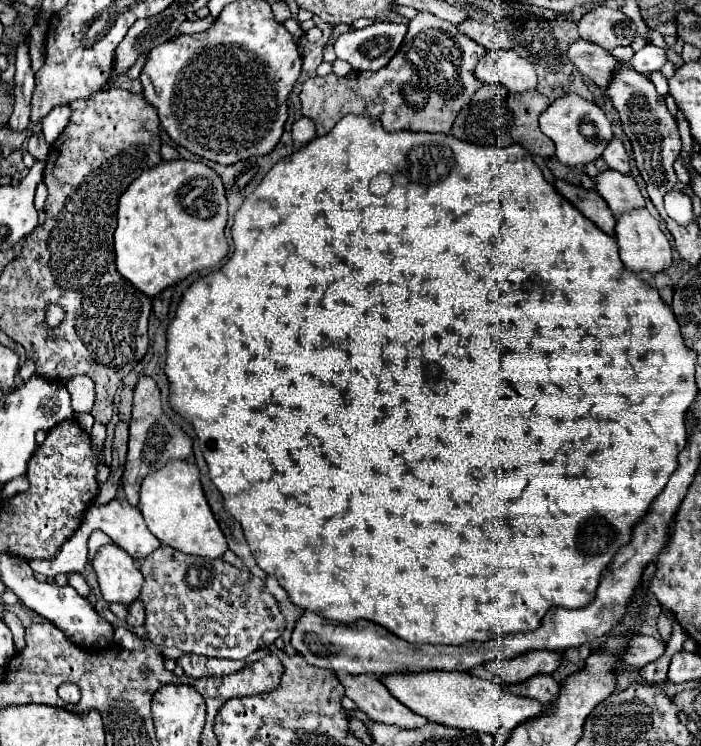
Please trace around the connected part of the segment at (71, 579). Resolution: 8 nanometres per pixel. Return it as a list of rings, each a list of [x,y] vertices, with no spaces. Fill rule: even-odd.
[[[70,572],[70,574],[68,574],[68,584],[74,586],[74,588],[80,592],[80,595],[89,596],[90,588],[78,572]]]

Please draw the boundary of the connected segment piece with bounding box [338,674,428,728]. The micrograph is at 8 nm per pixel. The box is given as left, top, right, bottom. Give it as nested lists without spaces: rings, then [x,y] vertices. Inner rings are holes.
[[[346,674],[338,678],[346,688],[346,696],[352,698],[356,706],[376,722],[394,724],[398,728],[420,728],[428,722],[424,716],[414,714],[400,700],[396,700],[372,674]]]

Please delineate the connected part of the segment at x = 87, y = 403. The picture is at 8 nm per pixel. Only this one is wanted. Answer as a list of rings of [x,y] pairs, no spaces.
[[[80,374],[74,376],[66,382],[66,390],[70,392],[70,400],[72,400],[72,410],[78,414],[86,414],[92,410],[94,406],[94,380],[88,374]]]

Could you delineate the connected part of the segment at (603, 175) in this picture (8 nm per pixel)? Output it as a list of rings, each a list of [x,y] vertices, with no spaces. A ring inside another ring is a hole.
[[[608,168],[596,176],[596,190],[606,200],[614,216],[644,206],[640,188],[630,174],[622,174],[618,170]]]

